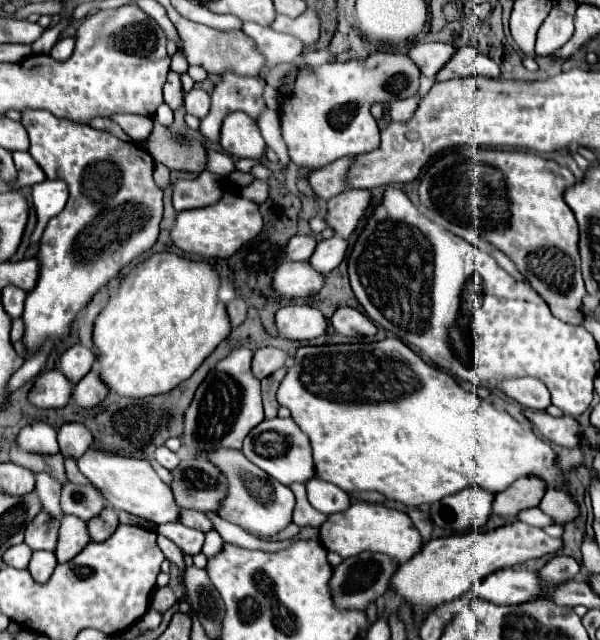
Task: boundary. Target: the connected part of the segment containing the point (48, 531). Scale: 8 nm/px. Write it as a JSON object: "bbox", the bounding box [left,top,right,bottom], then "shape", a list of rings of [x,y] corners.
{"bbox":[25,513,59,551],"shape":[[[39,513],[25,527],[25,543],[33,551],[53,551],[57,543],[57,529],[59,521],[53,521],[47,513]]]}

